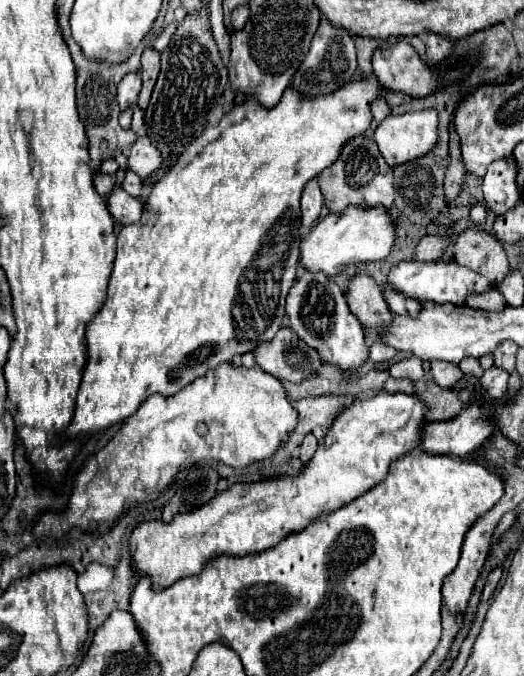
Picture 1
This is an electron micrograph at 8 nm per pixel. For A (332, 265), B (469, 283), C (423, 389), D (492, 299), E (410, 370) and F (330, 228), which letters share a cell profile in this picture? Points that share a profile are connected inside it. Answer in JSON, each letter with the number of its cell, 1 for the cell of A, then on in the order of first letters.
{"A":1,"B":2,"C":3,"D":4,"E":5,"F":1}

